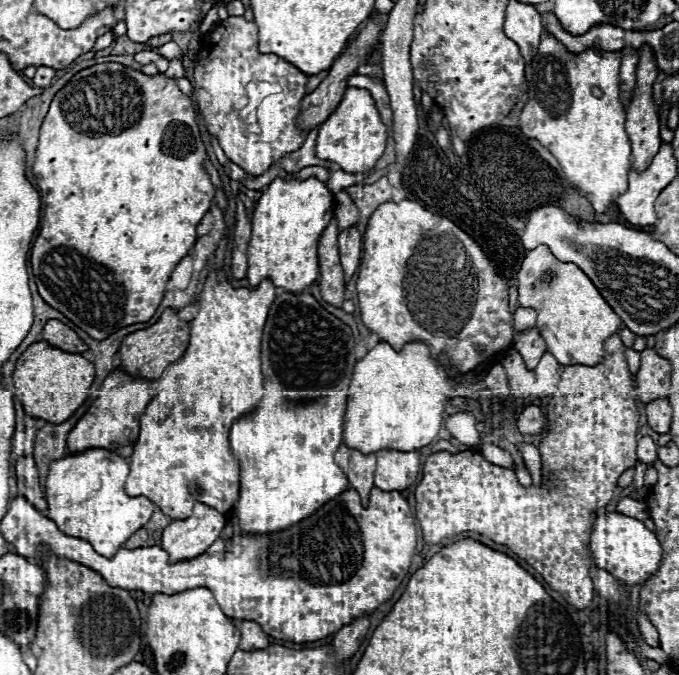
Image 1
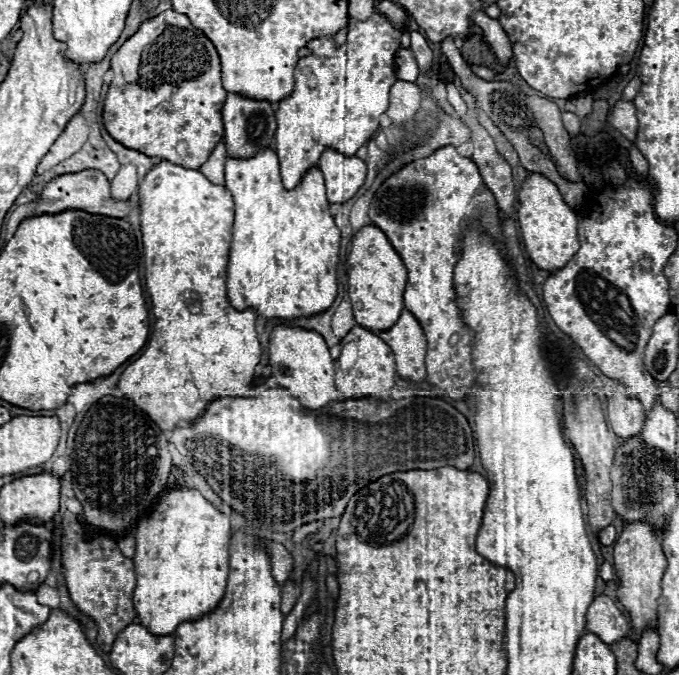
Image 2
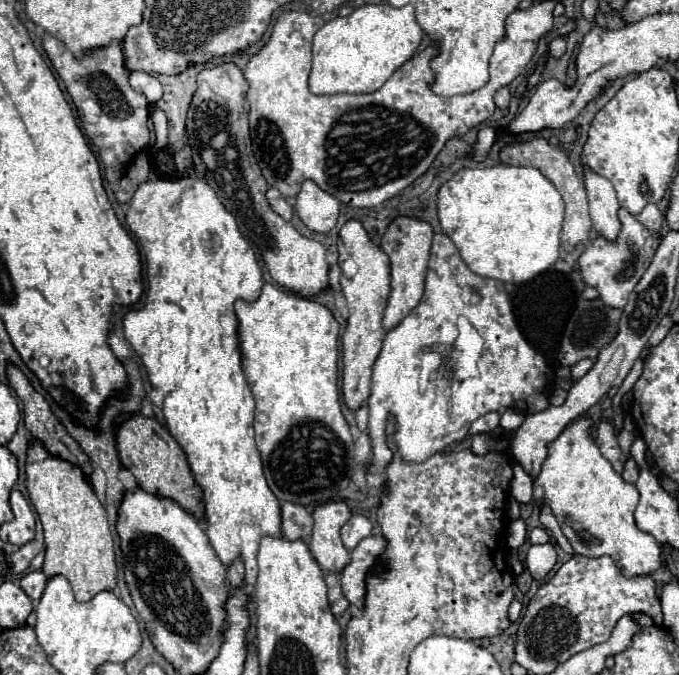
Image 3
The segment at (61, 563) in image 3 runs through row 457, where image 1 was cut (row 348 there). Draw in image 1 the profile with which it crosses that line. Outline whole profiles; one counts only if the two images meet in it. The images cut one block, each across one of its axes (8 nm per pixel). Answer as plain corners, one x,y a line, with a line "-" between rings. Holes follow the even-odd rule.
34,342
16,360
12,378
16,398
22,402
28,416
44,418
50,424
62,424
62,420
68,420
84,404
86,392
94,384
94,364
80,354
50,348
46,342

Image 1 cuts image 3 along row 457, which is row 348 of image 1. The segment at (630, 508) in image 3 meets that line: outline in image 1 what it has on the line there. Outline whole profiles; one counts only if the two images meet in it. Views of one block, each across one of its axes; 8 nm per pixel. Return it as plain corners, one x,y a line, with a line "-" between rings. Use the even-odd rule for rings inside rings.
534,248
526,254
522,268
518,272
518,300
522,308
534,308
538,312
538,330
546,342
546,350
562,364
598,364
602,360
604,342
616,334
622,326
622,320
612,312
612,308
602,300
600,292
594,288
590,278
576,264
558,262
548,248

